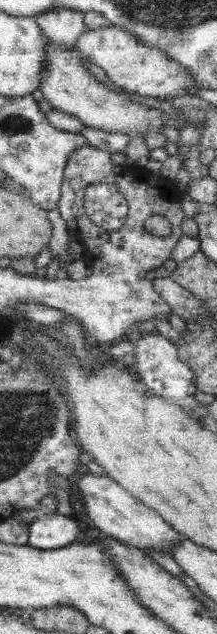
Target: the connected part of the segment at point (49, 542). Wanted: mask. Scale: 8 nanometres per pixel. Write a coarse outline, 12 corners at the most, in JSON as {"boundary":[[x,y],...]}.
{"boundary":[[41,514],[29,524],[28,543],[51,551],[77,542],[79,522]]}

